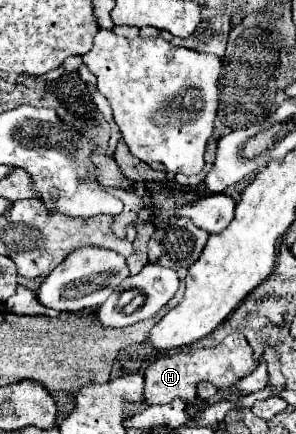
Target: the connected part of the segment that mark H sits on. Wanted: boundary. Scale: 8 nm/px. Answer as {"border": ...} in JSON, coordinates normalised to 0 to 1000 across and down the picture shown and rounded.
{"border":[[[811,765],[764,774],[757,788],[743,788],[723,802],[655,806],[655,811],[615,806],[615,811],[554,816],[554,820],[527,825],[520,834],[507,834],[507,843],[486,853],[493,926],[500,931],[574,931],[588,917],[615,917],[628,926],[628,935],[649,935],[669,917],[676,880],[709,880],[736,899],[757,899],[757,894],[797,885],[811,871],[845,862],[845,834],[865,834],[858,806],[845,802],[824,770],[811,770]]]}

